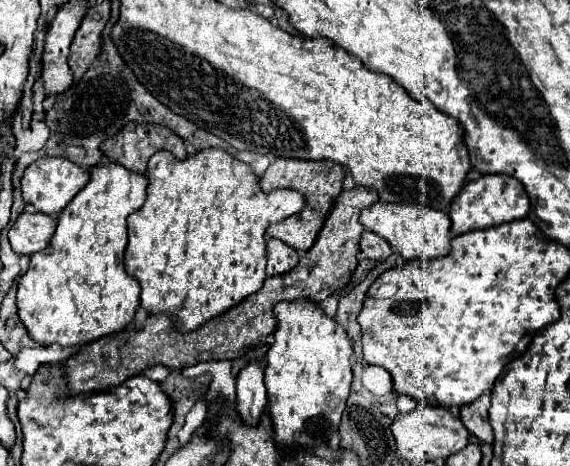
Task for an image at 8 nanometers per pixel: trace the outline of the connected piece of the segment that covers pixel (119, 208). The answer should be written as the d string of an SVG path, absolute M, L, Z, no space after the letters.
M107 162L89 170L89 182L59 214L57 230L49 246L31 256L29 270L21 276L17 288L17 308L29 336L41 344L87 344L101 336L123 330L139 308L139 282L125 270L123 256L128 243L127 216L145 202L147 178L137 172L127 172L121 164Z

